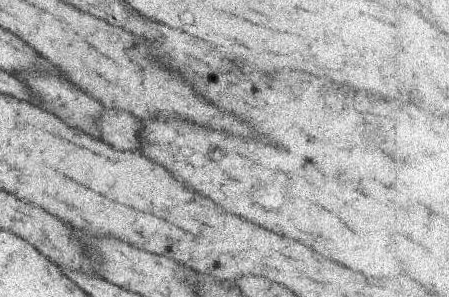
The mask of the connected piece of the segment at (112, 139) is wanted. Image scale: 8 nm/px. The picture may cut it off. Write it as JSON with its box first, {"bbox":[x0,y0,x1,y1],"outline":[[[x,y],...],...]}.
{"bbox":[99,110,139,150],"outline":[[[107,110],[103,118],[99,120],[99,128],[103,130],[103,140],[113,144],[117,150],[135,150],[139,146],[137,132],[139,132],[139,120],[135,114]]]}

